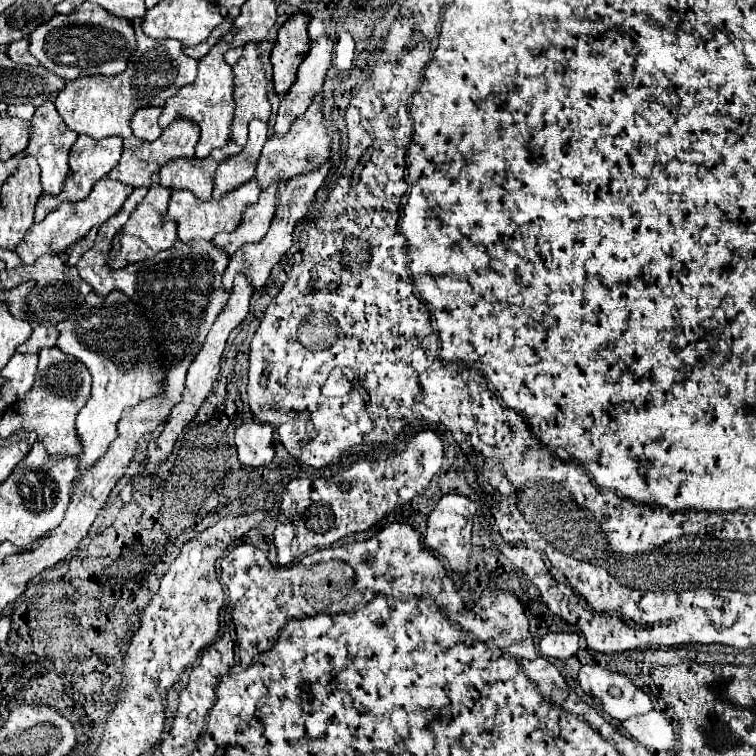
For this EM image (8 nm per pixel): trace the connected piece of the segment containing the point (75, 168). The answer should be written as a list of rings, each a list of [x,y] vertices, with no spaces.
[[[79,134],[77,142],[73,144],[71,148],[71,154],[69,154],[69,166],[71,166],[71,172],[67,176],[67,182],[65,182],[65,190],[59,194],[59,196],[47,196],[43,194],[39,198],[39,204],[35,208],[35,222],[41,222],[51,210],[55,210],[61,202],[65,200],[83,200],[87,196],[87,192],[93,188],[93,184],[99,180],[99,178],[105,178],[111,168],[119,162],[119,156],[121,156],[121,148],[123,148],[123,138],[121,136],[109,136],[109,138],[101,138],[101,140],[95,140],[91,136],[85,136],[85,134]]]

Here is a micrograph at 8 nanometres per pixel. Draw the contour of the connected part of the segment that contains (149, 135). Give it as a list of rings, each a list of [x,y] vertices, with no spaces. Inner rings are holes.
[[[147,107],[136,110],[131,117],[133,135],[142,140],[156,140],[159,138],[163,133],[163,129],[158,123],[161,112],[161,107]],[[141,116],[145,116],[144,119]]]

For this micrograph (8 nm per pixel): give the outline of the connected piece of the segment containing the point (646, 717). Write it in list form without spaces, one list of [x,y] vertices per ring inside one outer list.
[[[649,712],[633,716],[623,722],[625,732],[639,744],[647,746],[649,752],[669,752],[675,748],[675,734],[669,720],[661,712]]]

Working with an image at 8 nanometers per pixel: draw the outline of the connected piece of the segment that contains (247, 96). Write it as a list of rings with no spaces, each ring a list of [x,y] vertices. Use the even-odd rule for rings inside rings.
[[[245,42],[243,54],[233,66],[235,72],[235,118],[231,138],[243,146],[247,142],[247,126],[253,118],[269,120],[271,104],[267,100],[267,78],[257,54],[257,42]]]

